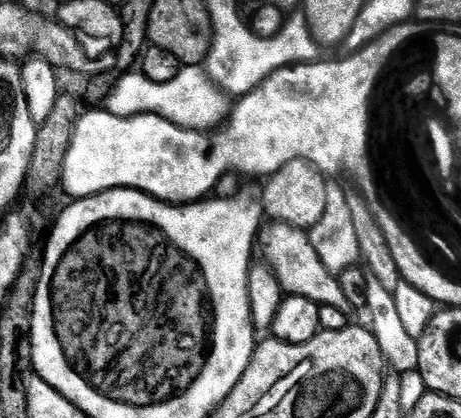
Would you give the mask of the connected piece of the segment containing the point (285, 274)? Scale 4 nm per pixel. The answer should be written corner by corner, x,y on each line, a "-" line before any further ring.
273,222
264,227
259,238
259,250
265,253
264,261
286,295
303,296
318,306
330,305
332,308
346,309
343,291
337,278
330,274
329,269
319,260
313,245
309,243
306,231
285,222

